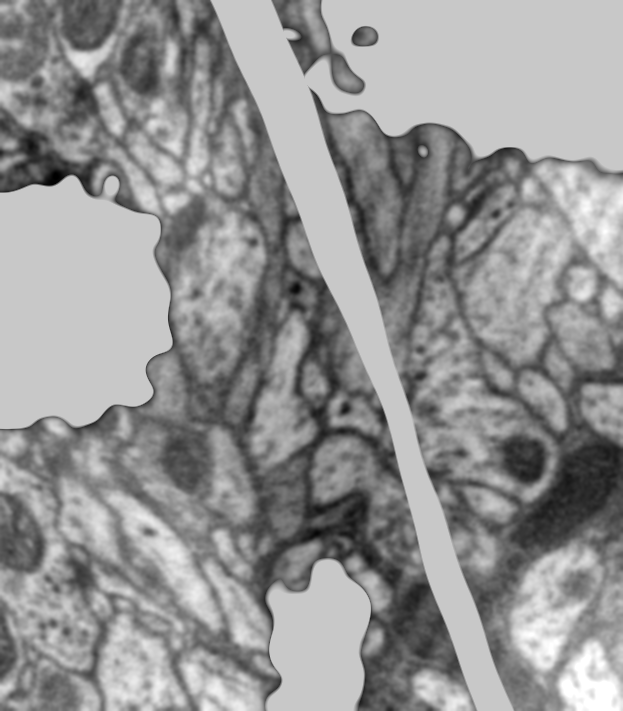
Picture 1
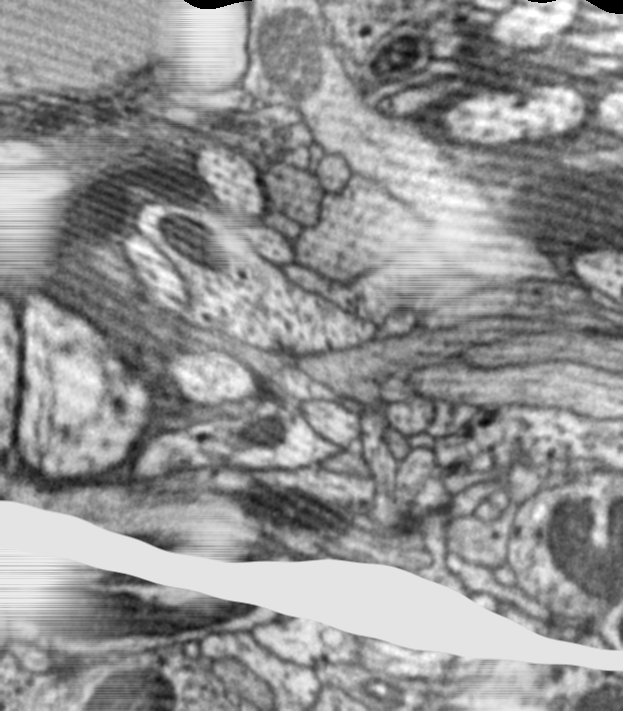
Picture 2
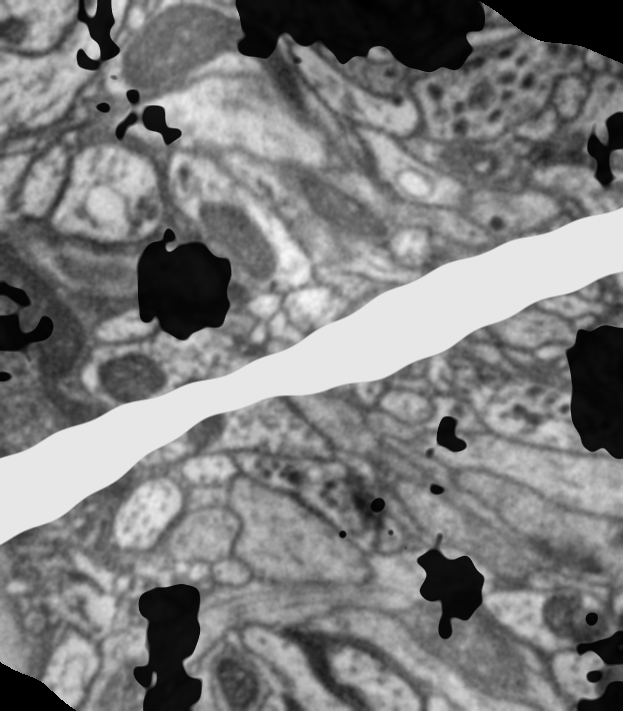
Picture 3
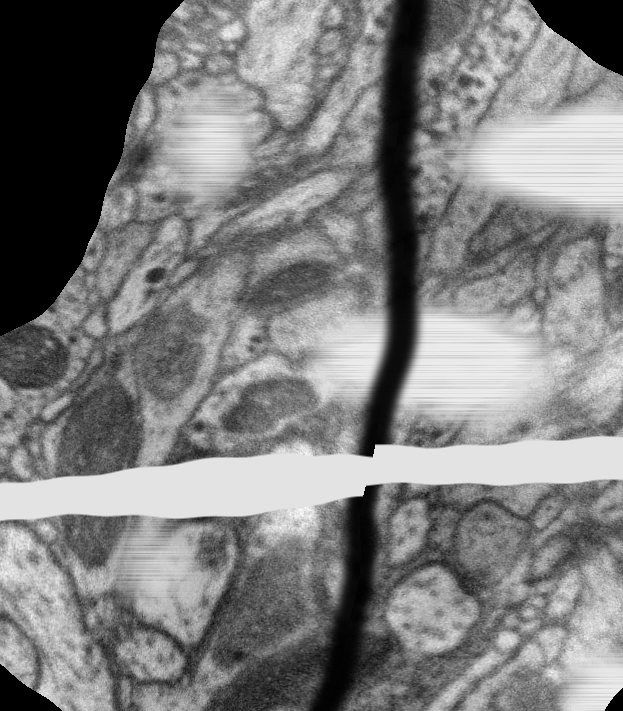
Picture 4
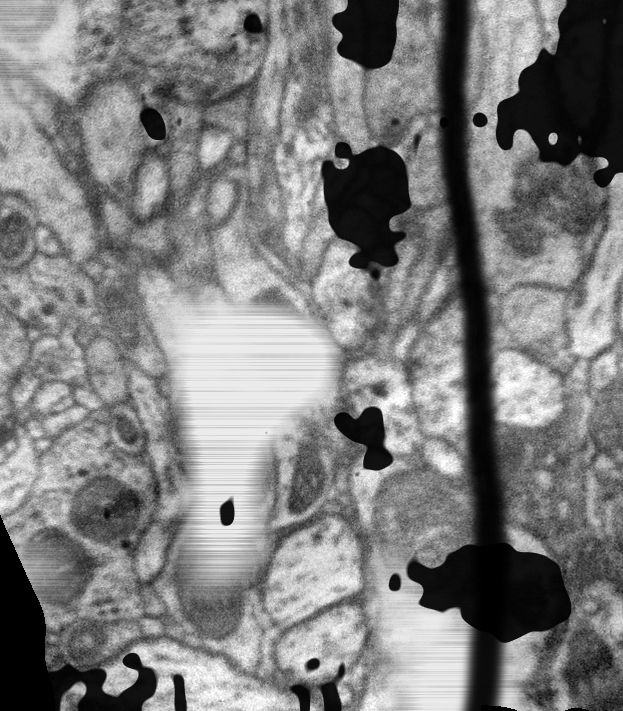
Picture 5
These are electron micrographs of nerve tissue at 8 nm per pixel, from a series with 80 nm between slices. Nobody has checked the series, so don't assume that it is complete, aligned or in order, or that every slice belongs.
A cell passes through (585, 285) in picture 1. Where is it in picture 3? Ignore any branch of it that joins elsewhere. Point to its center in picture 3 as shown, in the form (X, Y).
(228, 571)

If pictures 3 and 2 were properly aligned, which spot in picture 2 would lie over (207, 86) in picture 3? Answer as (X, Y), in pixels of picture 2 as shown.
(159, 537)

